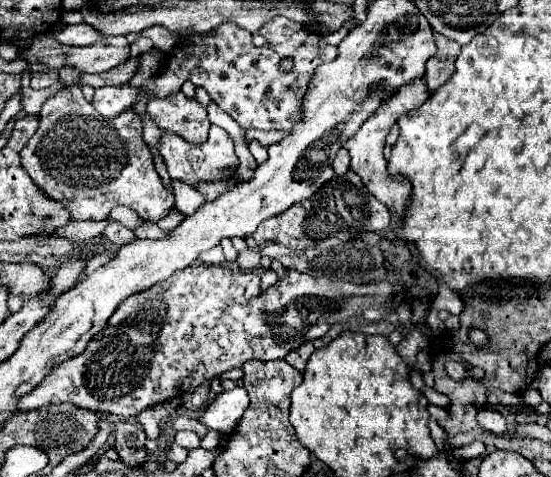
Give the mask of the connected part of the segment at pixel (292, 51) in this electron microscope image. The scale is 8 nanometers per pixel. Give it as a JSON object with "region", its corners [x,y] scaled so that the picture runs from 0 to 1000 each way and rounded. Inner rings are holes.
{"region":[[[499,36],[488,48],[481,48],[470,61],[470,73],[481,78],[481,94],[463,99],[452,65],[430,57],[419,44],[408,44],[397,57],[383,61],[379,69],[350,73],[339,86],[332,86],[328,94],[318,94],[310,103],[310,111],[303,115],[292,153],[285,161],[278,161],[267,178],[260,178],[260,182],[238,182],[238,178],[180,182],[172,191],[172,203],[169,203],[169,224],[187,245],[205,249],[216,237],[223,237],[227,229],[238,229],[252,212],[252,199],[260,191],[267,191],[270,208],[307,203],[307,199],[318,199],[336,170],[347,170],[354,182],[368,182],[379,195],[379,203],[390,212],[390,220],[397,229],[405,229],[408,237],[416,237],[441,270],[463,266],[463,270],[481,270],[481,275],[488,275],[488,270],[525,275],[525,266],[532,266],[532,258],[546,254],[546,216],[550,216],[550,203],[554,203],[554,195],[561,187],[564,161],[572,157],[572,145],[583,132],[590,132],[590,128],[604,128],[615,111],[612,111],[612,99],[597,94],[590,82],[564,82],[564,69],[557,69],[546,48],[525,44],[517,36]],[[514,124],[528,124],[532,128],[528,149],[514,149],[510,145],[510,128]]]}

